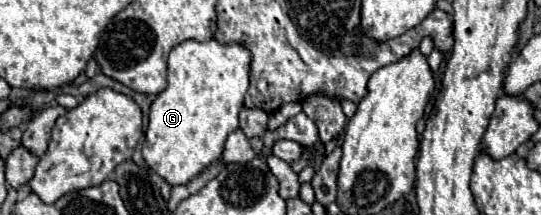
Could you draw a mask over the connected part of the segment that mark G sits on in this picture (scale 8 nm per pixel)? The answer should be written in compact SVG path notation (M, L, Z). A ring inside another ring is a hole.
M215 39L205 43L185 41L171 49L169 83L151 103L143 143L145 163L171 187L187 185L221 159L227 135L239 127L237 117L249 87L249 63L251 53L245 47L221 45Z

